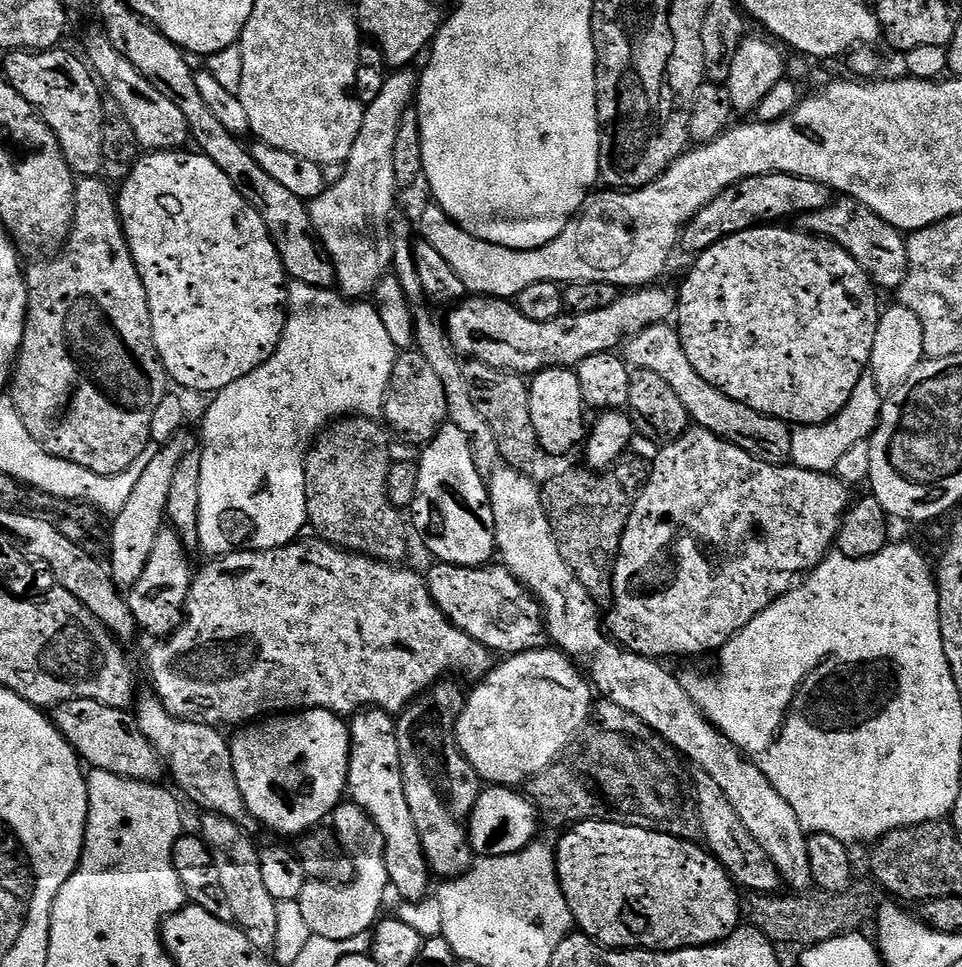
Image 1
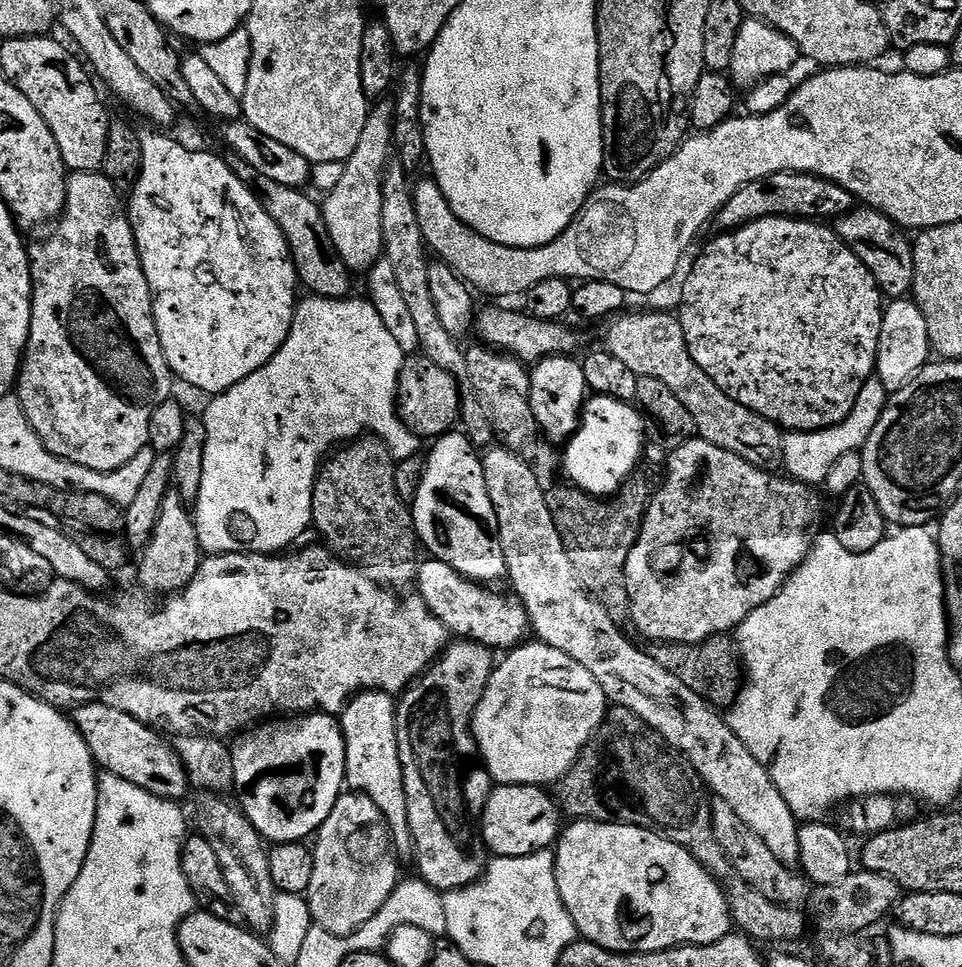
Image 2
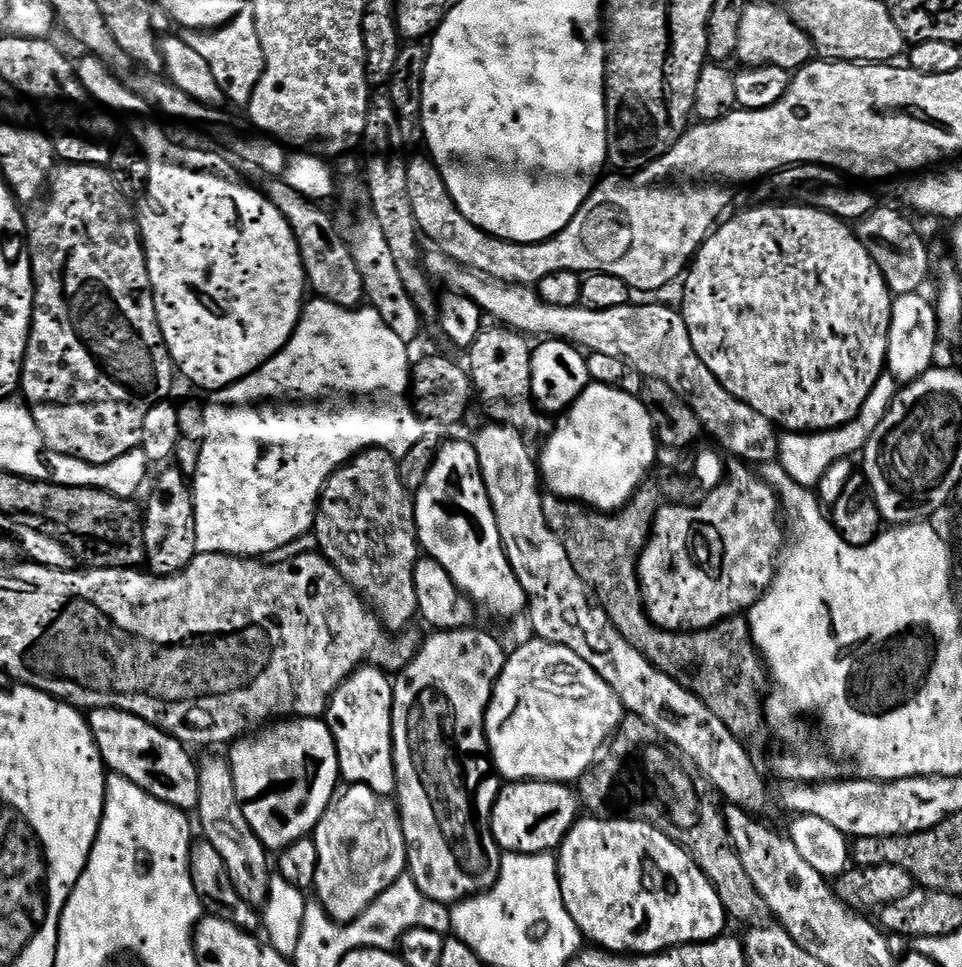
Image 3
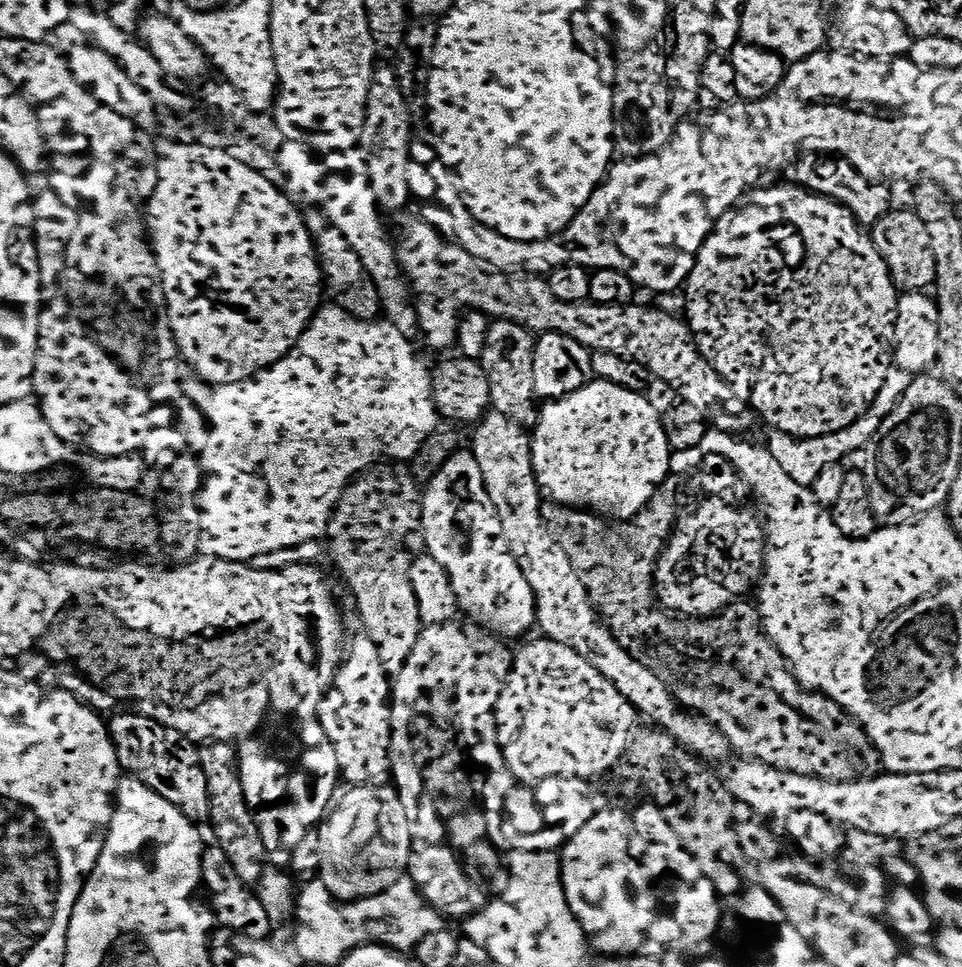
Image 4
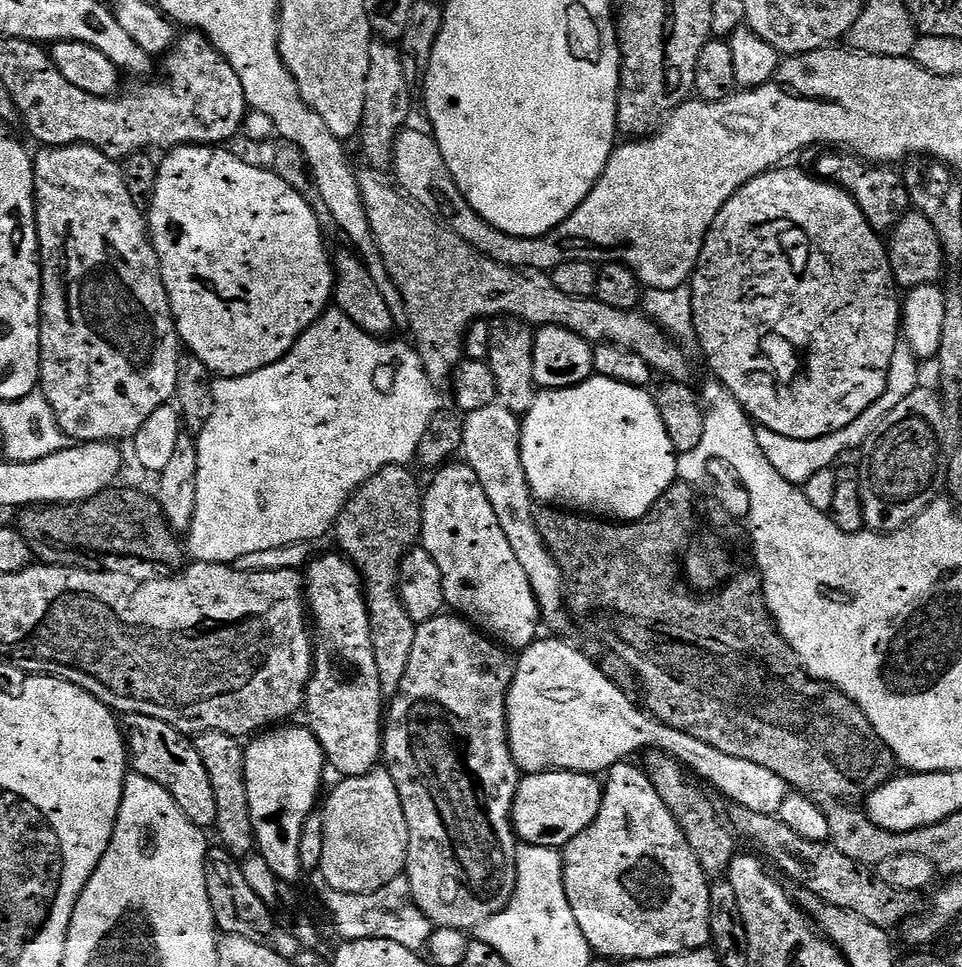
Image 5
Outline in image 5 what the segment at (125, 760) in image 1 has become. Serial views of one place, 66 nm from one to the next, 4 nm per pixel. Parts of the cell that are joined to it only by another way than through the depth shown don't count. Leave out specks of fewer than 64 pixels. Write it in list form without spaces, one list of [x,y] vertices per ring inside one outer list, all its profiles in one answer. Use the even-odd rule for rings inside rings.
[[[125,715],[122,720],[124,743],[130,753],[131,771],[158,782],[178,802],[178,806],[199,828],[205,830],[215,829],[218,818],[218,805],[214,802],[214,786],[210,786],[210,774],[206,774],[206,766],[202,766],[202,754],[198,754],[195,743],[185,733],[178,731],[174,726],[162,722],[158,718],[149,716]]]

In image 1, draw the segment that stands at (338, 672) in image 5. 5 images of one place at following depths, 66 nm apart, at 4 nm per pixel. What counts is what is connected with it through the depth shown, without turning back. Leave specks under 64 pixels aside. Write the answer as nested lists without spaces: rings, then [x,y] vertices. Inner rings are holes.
[[[379,708],[361,710],[351,717],[350,731],[352,752],[348,756],[347,795],[351,803],[357,804],[374,821],[382,834],[384,865],[394,892],[408,902],[423,900],[429,895],[430,869],[414,826],[414,814],[410,814],[410,802],[406,802],[396,720]]]

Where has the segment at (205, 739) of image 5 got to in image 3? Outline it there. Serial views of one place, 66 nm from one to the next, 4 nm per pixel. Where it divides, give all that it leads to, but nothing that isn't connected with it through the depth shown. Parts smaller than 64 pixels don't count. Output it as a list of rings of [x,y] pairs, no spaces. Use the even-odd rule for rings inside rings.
[[[223,755],[208,756],[199,761],[198,767],[198,806],[195,815],[200,815],[198,828],[203,839],[218,850],[222,862],[226,862],[226,874],[230,874],[230,882],[234,882],[234,890],[238,890],[238,898],[253,906],[263,905],[267,898],[267,888],[273,873],[268,870],[269,849],[250,830],[250,822],[246,822],[244,805],[238,802],[238,794],[234,790],[234,774],[232,766]]]

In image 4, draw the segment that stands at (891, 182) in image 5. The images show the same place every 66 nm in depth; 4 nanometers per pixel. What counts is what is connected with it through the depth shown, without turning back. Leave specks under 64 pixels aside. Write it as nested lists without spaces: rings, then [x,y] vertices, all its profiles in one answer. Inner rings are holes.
[[[805,152],[797,156],[792,163],[784,165],[782,175],[784,175],[783,179],[789,184],[795,184],[796,187],[804,188],[807,192],[836,200],[843,208],[848,208],[850,214],[856,216],[856,220],[861,226],[876,224],[894,208],[892,192],[888,189],[891,187],[887,183],[871,180],[862,174],[858,174],[856,167],[840,156]]]

